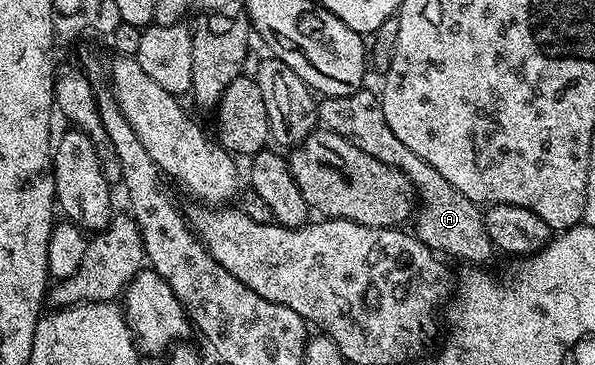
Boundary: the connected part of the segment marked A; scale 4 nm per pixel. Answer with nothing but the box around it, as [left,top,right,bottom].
[317,90,495,265]

